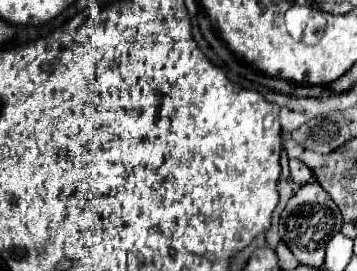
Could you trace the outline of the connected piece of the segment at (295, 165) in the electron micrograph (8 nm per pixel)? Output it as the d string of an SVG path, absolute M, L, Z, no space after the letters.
M289 160L289 168L291 168L293 182L297 182L297 184L307 184L307 182L311 180L311 176L313 176L311 168L305 166L305 164L299 162L299 160Z

